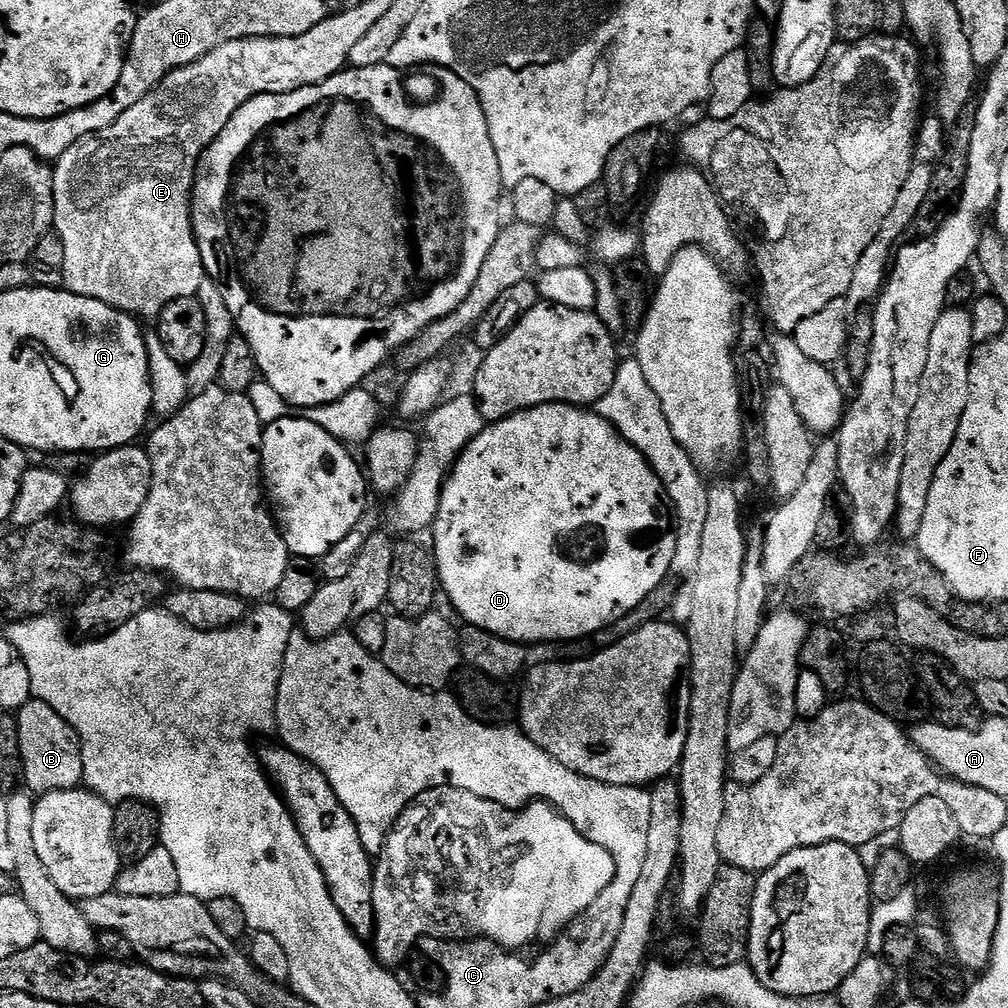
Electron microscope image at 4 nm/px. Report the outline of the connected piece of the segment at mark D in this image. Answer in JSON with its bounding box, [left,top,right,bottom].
[434,404,676,646]

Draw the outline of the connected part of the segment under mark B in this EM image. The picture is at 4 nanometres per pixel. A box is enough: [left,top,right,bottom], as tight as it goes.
[15,698,84,794]

